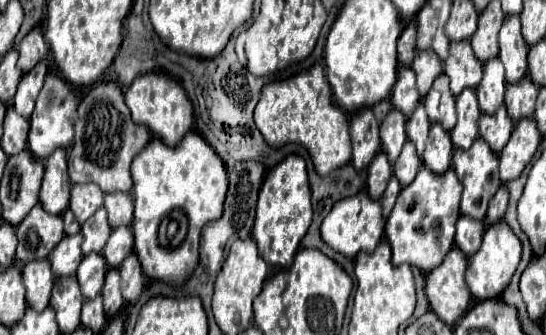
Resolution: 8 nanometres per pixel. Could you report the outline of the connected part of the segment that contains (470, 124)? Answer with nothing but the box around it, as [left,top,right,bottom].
[450,88,482,150]

